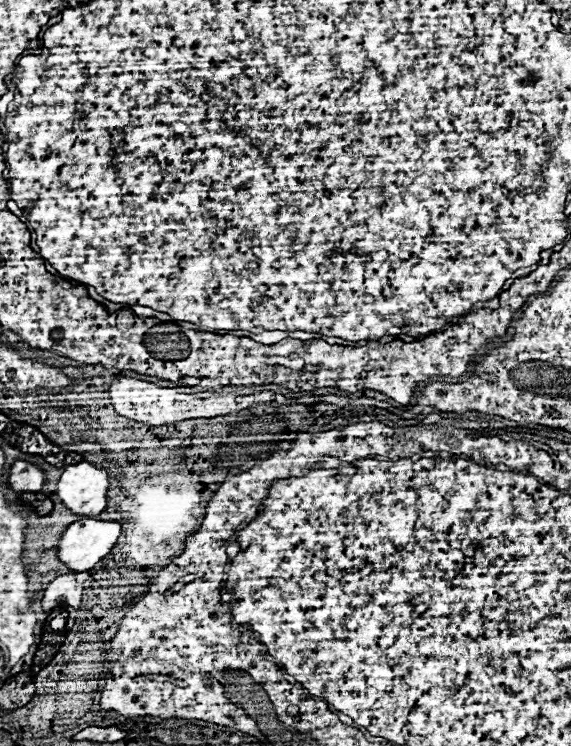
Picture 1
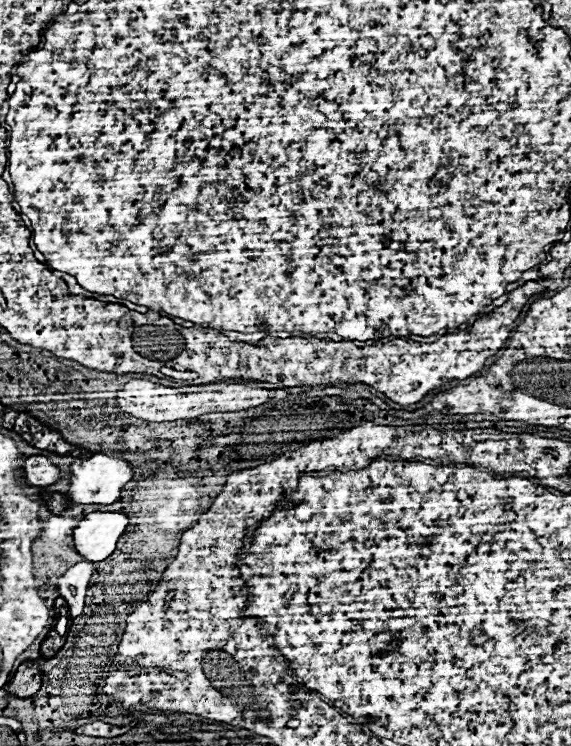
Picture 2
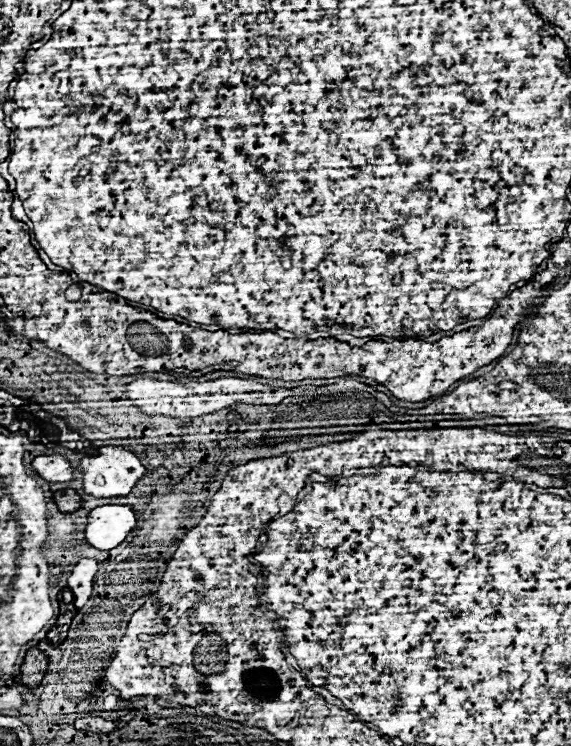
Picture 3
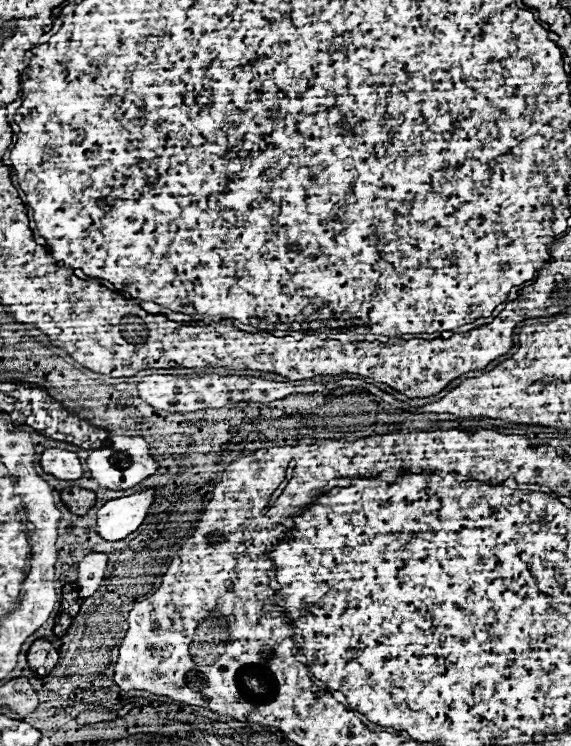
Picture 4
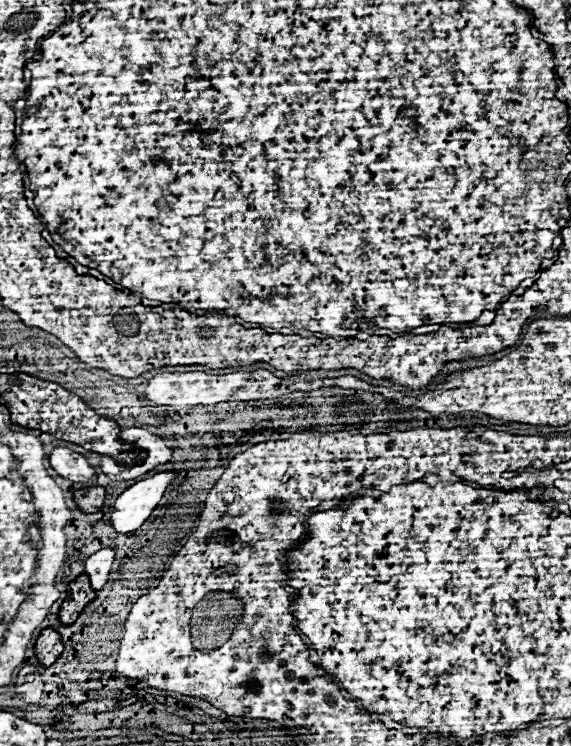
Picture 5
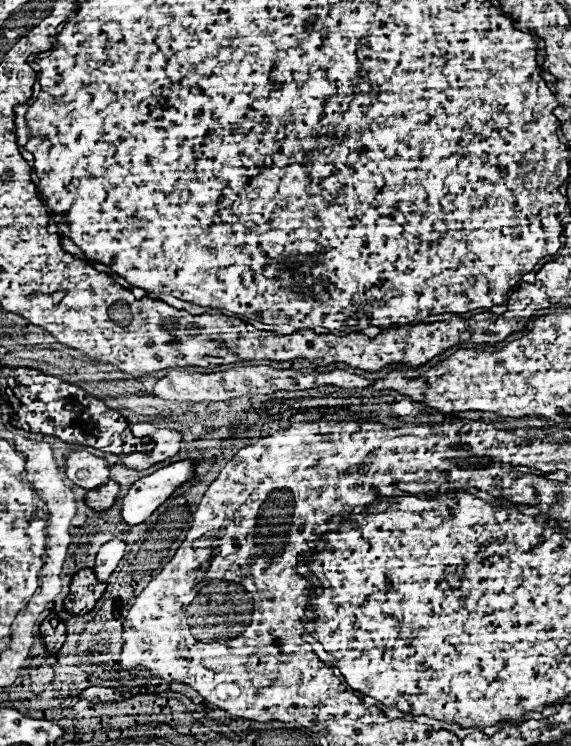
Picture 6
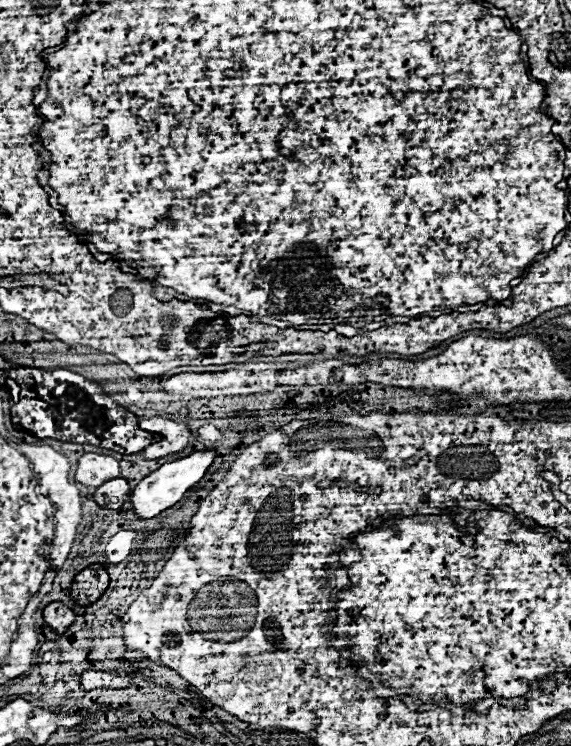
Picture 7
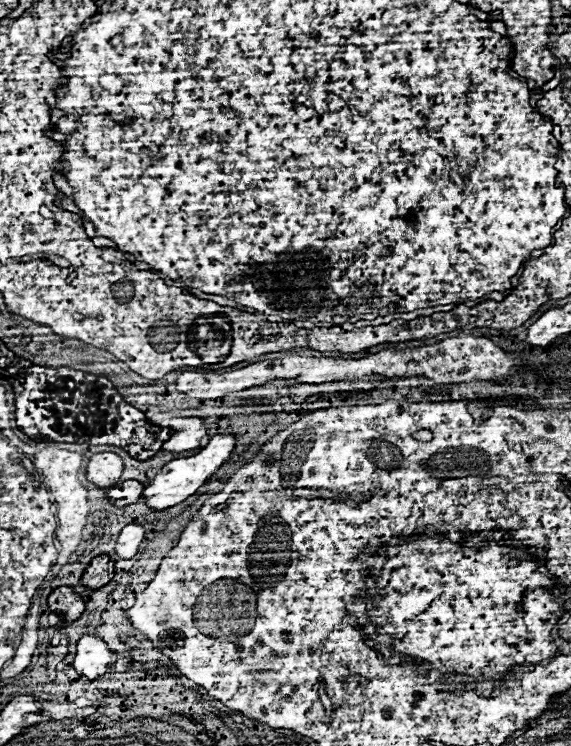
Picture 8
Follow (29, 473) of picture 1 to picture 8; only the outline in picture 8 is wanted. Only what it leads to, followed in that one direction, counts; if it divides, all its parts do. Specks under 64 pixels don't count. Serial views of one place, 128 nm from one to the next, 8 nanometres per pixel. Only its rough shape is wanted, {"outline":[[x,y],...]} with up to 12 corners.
{"outline":[[94,454],[86,478],[98,488],[110,488],[120,480],[118,454]]}

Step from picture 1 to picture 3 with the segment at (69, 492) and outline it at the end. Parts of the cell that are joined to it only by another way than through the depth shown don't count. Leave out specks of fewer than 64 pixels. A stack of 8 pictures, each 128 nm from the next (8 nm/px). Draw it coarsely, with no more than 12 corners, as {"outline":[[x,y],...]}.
{"outline":[[102,446],[80,458],[82,492],[128,496],[146,474],[136,454]]}

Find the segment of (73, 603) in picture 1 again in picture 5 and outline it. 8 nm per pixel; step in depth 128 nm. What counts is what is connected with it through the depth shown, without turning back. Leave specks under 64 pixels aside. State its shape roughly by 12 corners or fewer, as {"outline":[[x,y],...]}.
{"outline":[[114,550],[86,560],[84,574],[96,592],[108,582]]}

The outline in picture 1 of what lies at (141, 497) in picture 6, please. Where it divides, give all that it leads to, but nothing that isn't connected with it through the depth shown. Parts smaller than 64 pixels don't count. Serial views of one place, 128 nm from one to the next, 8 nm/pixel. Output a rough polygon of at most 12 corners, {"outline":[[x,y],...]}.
{"outline":[[80,518],[58,560],[88,572],[116,544],[120,522]]}

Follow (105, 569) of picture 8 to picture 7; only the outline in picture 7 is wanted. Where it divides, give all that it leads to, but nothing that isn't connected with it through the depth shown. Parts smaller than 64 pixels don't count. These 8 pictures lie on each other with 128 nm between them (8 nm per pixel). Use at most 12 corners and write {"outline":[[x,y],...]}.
{"outline":[[102,564],[84,568],[72,582],[78,606],[94,604],[108,588]]}

